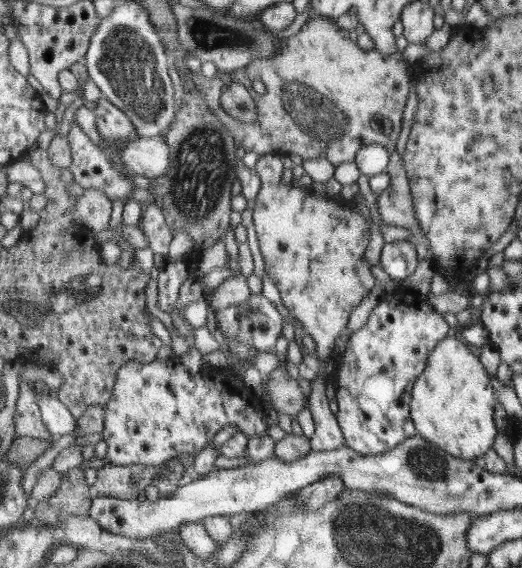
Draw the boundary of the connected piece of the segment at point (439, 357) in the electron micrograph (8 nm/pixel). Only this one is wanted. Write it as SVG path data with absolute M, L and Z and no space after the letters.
M446 337L440 340L428 368L415 384L411 411L420 435L450 456L473 461L494 446L498 434L494 426L496 403L481 360L459 337Z

